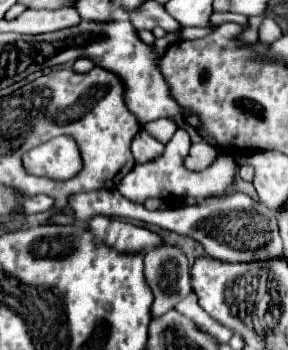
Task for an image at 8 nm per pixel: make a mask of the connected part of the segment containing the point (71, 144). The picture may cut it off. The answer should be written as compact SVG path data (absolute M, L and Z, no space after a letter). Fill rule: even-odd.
M60 135L50 139L44 145L30 149L22 163L28 173L49 177L56 180L68 180L80 173L82 155L78 151L76 139L68 135Z

